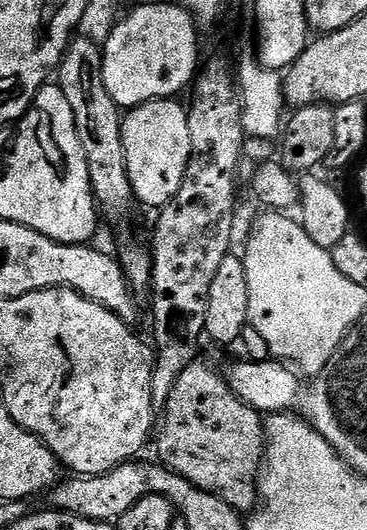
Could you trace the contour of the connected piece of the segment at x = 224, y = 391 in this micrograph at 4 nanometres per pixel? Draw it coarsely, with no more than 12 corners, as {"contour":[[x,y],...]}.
{"contour":[[183,370],[157,459],[253,513],[268,443],[221,371]]}

